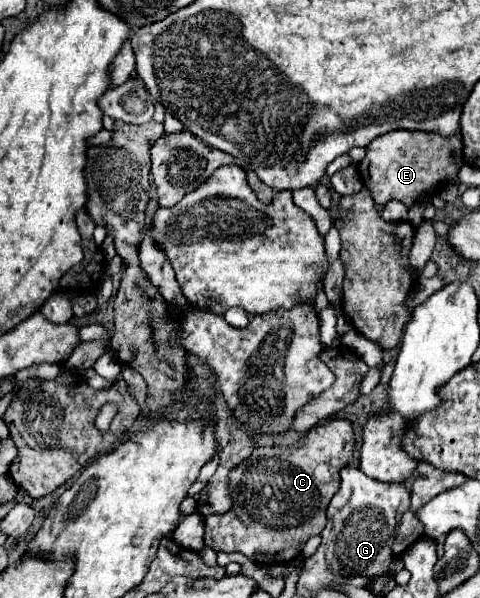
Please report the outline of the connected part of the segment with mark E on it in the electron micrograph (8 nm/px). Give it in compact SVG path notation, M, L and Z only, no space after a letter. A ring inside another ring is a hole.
M395 130L369 142L365 150L367 154L357 164L357 168L359 168L361 180L371 190L373 200L377 204L399 200L407 208L411 208L421 196L429 194L435 186L441 186L445 182L447 184L455 182L457 172L463 166L459 162L463 154L461 152L463 142L459 140L459 134L453 134L453 138L441 138L441 134L433 134L433 132Z

